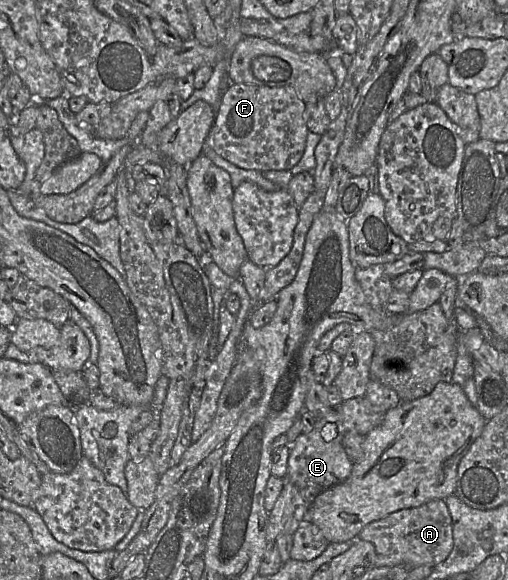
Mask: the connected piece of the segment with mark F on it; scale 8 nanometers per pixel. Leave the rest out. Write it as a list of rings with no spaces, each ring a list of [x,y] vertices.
[[[231,83],[224,91],[207,144],[221,157],[243,169],[264,171],[287,170],[302,158],[308,128],[304,120],[305,102],[292,87],[269,87]]]

